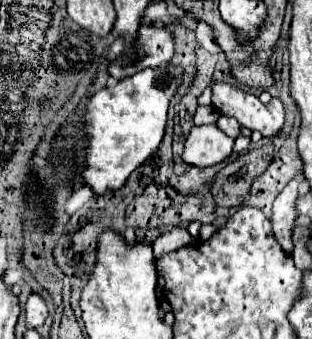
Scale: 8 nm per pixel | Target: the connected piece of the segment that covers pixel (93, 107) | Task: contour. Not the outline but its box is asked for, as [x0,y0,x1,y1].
[83,64,185,194]

